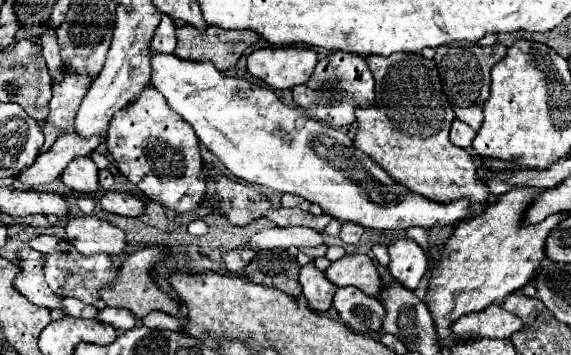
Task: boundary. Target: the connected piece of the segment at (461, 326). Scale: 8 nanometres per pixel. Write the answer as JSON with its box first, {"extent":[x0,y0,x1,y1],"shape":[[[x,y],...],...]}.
{"extent":[451,304,521,338],"shape":[[[491,304],[477,314],[465,314],[453,322],[451,332],[455,336],[475,336],[475,338],[509,338],[521,330],[521,320],[503,310],[499,304]]]}

